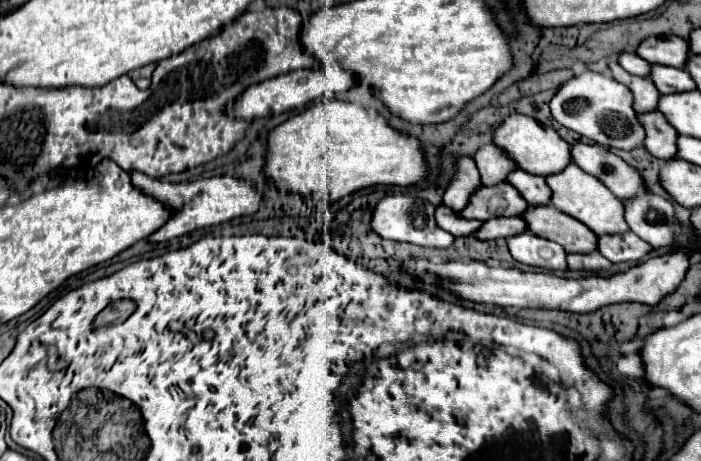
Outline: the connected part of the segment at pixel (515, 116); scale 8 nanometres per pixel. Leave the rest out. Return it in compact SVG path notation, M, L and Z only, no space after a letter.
M511 113L507 115L501 125L497 125L497 129L493 131L493 145L499 147L505 155L509 155L509 159L523 171L531 173L531 175L553 175L555 171L563 171L567 167L569 161L569 143L565 143L557 131L553 127L545 127L541 123L537 123L535 119L527 117L527 115L519 115L519 113Z

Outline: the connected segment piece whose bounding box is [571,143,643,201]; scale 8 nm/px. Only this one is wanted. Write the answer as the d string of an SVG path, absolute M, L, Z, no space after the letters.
M573 143L571 161L583 171L597 177L621 201L631 199L633 195L643 191L641 175L633 167L629 167L621 157L609 153L607 147Z

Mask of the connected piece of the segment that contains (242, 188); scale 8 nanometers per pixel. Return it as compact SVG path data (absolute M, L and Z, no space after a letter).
M133 173L131 179L133 179L133 185L141 193L145 191L145 195L151 195L153 199L161 201L169 209L167 223L163 227L159 227L153 235L147 237L151 243L163 243L173 237L191 233L195 229L219 225L219 223L231 221L235 217L253 215L255 211L259 211L259 207L263 203L257 189L253 189L247 181L241 181L235 177L211 177L211 179L199 179L193 183L161 183L147 175Z

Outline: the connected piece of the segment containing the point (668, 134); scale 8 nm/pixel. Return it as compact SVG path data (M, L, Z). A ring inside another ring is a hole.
M651 111L645 115L637 115L639 123L645 129L645 139L643 139L643 147L647 149L649 155L669 161L675 157L675 141L677 141L677 131L673 131L673 127L669 127L669 123L665 123L663 115L659 111Z

